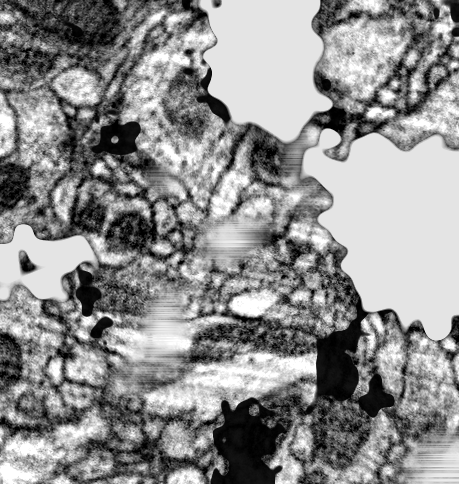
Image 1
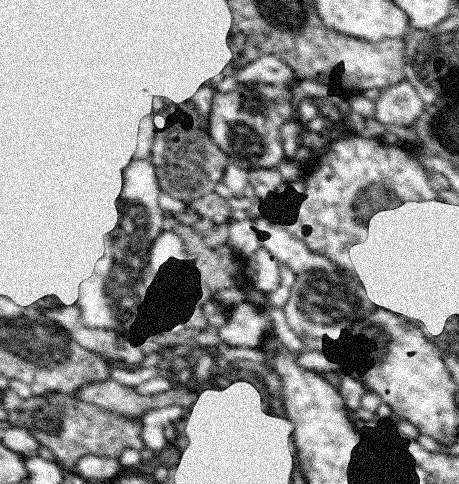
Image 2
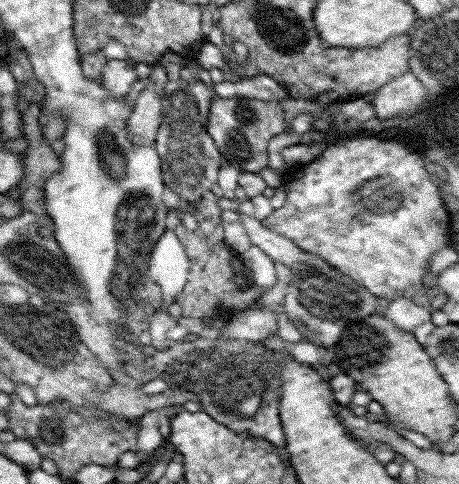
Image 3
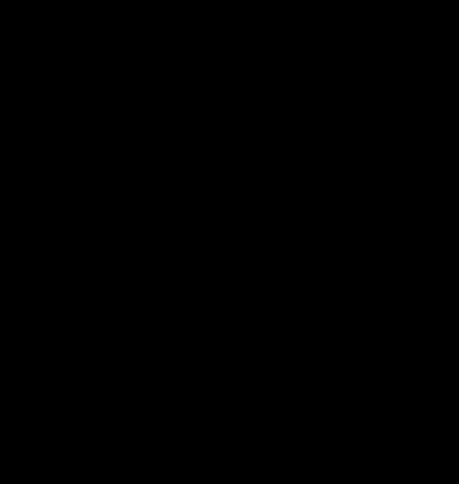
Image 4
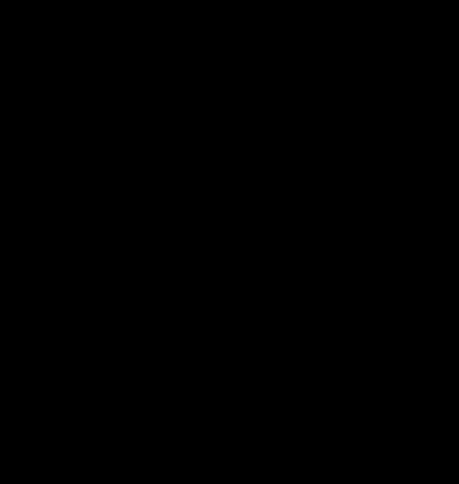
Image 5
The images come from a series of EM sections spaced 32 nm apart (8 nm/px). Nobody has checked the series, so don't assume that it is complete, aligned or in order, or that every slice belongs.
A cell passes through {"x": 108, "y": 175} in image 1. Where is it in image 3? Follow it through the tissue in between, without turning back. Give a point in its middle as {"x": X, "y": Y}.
{"x": 301, "y": 126}

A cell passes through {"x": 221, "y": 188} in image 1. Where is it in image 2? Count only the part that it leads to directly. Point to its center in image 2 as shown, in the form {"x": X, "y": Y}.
{"x": 286, "y": 248}

